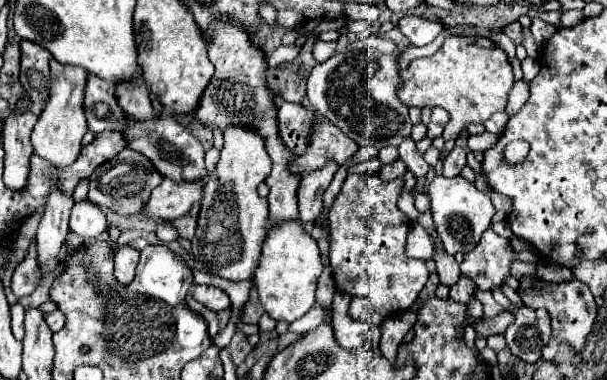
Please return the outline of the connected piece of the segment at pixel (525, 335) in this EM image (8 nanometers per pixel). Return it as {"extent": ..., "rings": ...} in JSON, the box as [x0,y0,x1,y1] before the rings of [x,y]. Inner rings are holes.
{"extent":[495,293,551,363],"rings":[[[503,293],[495,297],[507,311],[513,313],[515,321],[505,329],[505,341],[511,353],[525,361],[537,363],[541,359],[541,349],[547,345],[551,335],[551,319],[545,309],[531,307],[515,307]]]}

